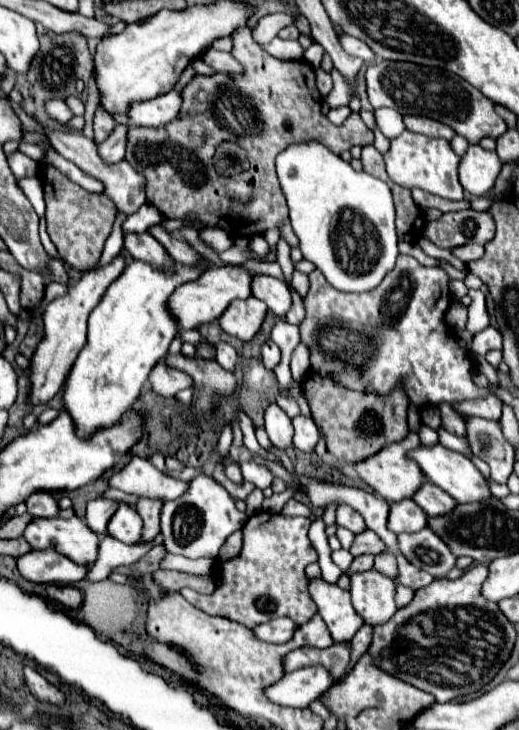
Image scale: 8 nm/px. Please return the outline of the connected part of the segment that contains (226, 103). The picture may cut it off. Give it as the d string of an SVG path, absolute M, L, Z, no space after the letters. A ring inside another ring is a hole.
M246 26L246 28L242 28L242 30L238 30L236 34L232 34L232 38L234 38L234 48L232 48L232 56L234 56L234 58L236 58L236 60L238 60L238 62L240 62L240 64L242 64L242 66L246 68L246 74L244 74L244 78L232 78L232 76L226 76L226 74L220 74L220 72L218 72L218 74L214 74L214 76L200 76L200 74L196 74L196 76L194 76L194 78L192 78L192 80L188 82L188 86L184 86L184 90L180 92L180 96L182 96L182 106L180 106L180 114L178 114L178 118L176 118L176 120L172 120L172 122L168 122L168 124L164 124L164 126L158 126L158 128L128 126L128 144L126 144L126 158L124 158L124 160L126 160L126 162L130 162L130 164L132 164L132 166L134 166L134 168L136 168L138 172L140 172L140 174L144 174L144 178L148 180L148 186L146 186L146 196L148 196L148 202L150 202L152 206L156 206L156 208L158 208L158 210L160 210L160 212L162 212L162 214L164 214L166 218L184 218L184 216L186 216L188 212L196 212L196 214L198 214L198 218L202 220L202 224L204 224L204 226L212 226L212 228L222 228L222 230L226 230L226 232L228 232L230 236L248 236L248 238L250 238L250 236L256 236L256 234L264 234L264 232L266 232L268 228L274 228L274 226L278 226L278 224L280 224L280 228L282 228L282 236L284 236L284 238L288 240L288 244L290 244L290 246L296 246L296 234L292 234L292 228L290 228L290 222L288 222L288 206L286 206L286 198L284 198L284 194L282 194L282 188L280 188L280 182L278 182L278 176L276 176L276 166L274 166L274 162L276 162L276 156L278 156L278 154L280 154L280 152L282 152L284 148L288 148L290 144L302 144L302 142L320 142L320 144L324 144L324 146L326 146L328 150L332 150L334 154L342 154L344 150L350 150L352 146L366 146L366 144L372 144L372 142L374 142L374 134L372 134L372 132L370 132L370 130L368 130L368 128L364 126L364 122L362 122L360 114L350 114L350 116L346 118L346 122L344 122L342 126L334 126L334 124L330 124L330 122L328 122L328 118L326 118L326 116L322 116L322 96L320 96L320 92L318 92L318 88L316 88L316 78L314 78L314 68L312 68L312 66L308 66L308 64L304 64L304 62L300 62L300 60L278 60L278 58L270 56L268 52L264 52L264 50L262 50L262 48L260 48L260 46L258 46L258 44L256 44L254 40L252 40L252 34L250 34L248 26ZM226 140L232 140L232 142L236 142L236 144L238 144L238 146L240 146L240 148L242 148L244 152L246 152L246 158L250 160L250 166L252 166L252 168L250 168L250 172L252 172L252 198L250 198L248 202L240 204L240 208L236 208L236 206L230 206L230 204L228 204L228 196L224 194L226 186L224 186L222 178L220 178L220 176L216 176L214 172L212 172L212 176L214 176L214 178L212 178L212 176L210 176L210 172L208 172L208 168L212 170L212 156L214 156L214 150L216 150L216 146L218 146L218 144L222 144L222 142L226 142Z

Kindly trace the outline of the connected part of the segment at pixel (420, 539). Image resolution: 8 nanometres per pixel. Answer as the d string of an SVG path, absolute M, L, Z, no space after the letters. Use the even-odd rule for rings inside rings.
M426 528L414 534L398 534L398 550L412 566L434 578L442 578L456 562L456 556L444 546L444 542L440 542L440 536Z

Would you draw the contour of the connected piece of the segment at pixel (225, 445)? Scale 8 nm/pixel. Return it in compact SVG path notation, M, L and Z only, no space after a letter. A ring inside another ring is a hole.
M226 426L226 428L222 430L220 442L218 442L218 454L220 454L220 458L224 458L224 452L230 450L230 444L232 444L232 428Z

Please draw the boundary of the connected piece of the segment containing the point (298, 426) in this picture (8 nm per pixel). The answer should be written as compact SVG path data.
M300 414L300 416L292 418L292 426L294 426L292 444L296 448L300 448L302 452L312 452L318 442L318 428L316 428L314 420Z

